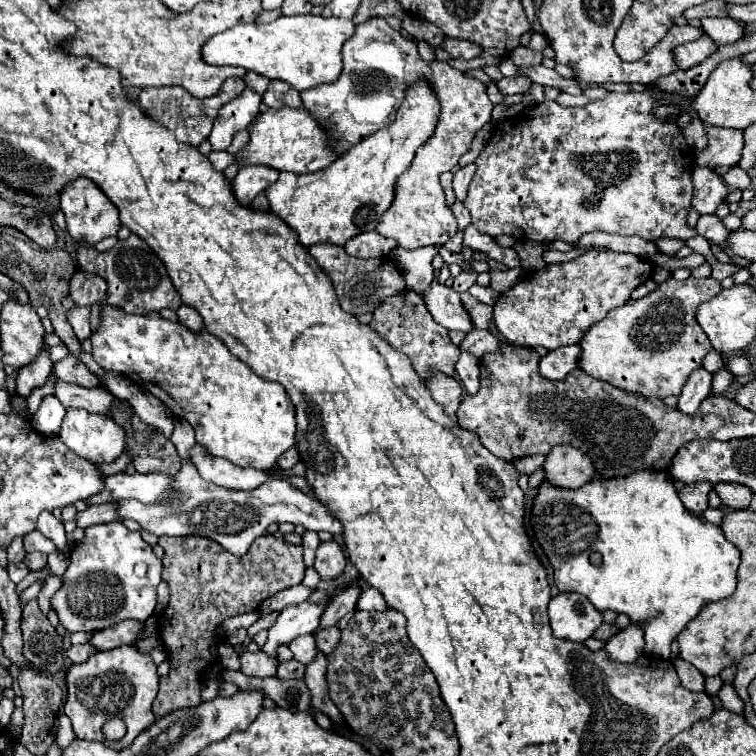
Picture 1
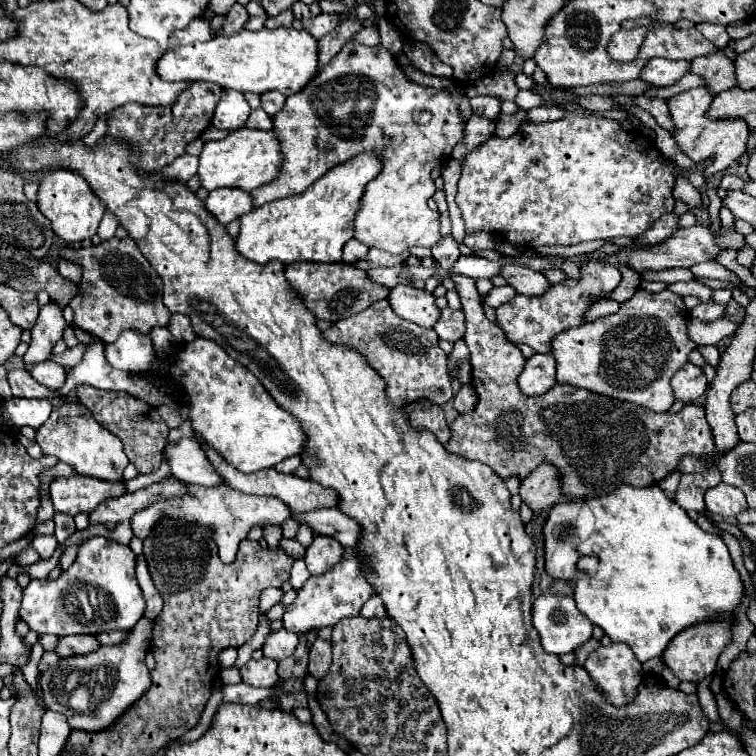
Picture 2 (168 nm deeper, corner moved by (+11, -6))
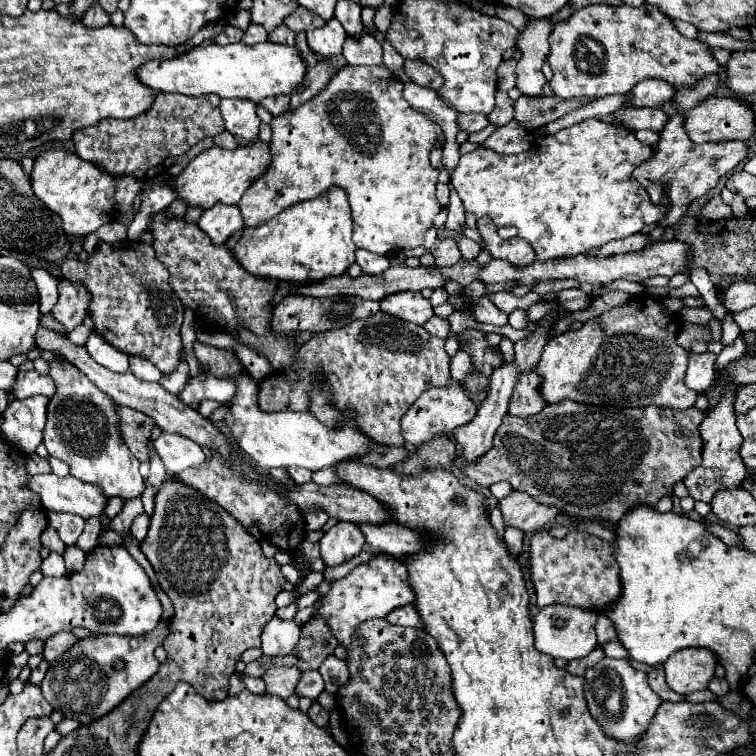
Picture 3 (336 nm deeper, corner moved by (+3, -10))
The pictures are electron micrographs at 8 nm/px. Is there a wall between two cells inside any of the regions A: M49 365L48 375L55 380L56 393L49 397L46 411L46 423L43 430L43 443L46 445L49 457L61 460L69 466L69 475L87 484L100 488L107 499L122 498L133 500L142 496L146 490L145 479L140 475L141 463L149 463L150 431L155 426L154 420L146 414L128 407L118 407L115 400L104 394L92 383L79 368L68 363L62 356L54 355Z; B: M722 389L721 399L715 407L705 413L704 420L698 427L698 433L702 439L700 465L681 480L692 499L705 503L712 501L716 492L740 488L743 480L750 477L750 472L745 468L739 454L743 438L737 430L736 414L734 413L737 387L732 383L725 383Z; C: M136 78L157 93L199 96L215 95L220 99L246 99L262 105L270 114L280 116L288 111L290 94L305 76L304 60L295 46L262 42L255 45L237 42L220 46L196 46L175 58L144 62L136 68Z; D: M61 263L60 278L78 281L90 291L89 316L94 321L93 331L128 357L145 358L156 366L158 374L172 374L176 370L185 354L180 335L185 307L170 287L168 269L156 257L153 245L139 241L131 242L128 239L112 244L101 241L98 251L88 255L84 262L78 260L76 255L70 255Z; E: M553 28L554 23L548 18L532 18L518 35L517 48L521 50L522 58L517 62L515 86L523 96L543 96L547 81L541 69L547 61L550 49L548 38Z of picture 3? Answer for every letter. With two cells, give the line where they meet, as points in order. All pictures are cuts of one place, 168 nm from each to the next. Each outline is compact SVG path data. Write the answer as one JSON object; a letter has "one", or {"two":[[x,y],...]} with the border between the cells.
{"A":{"two":[[119,407],[117,413],[119,416],[121,438],[129,451],[141,462]]},"B":"one","C":{"two":[[289,95],[270,95],[260,104]]},"D":"one","E":"one"}

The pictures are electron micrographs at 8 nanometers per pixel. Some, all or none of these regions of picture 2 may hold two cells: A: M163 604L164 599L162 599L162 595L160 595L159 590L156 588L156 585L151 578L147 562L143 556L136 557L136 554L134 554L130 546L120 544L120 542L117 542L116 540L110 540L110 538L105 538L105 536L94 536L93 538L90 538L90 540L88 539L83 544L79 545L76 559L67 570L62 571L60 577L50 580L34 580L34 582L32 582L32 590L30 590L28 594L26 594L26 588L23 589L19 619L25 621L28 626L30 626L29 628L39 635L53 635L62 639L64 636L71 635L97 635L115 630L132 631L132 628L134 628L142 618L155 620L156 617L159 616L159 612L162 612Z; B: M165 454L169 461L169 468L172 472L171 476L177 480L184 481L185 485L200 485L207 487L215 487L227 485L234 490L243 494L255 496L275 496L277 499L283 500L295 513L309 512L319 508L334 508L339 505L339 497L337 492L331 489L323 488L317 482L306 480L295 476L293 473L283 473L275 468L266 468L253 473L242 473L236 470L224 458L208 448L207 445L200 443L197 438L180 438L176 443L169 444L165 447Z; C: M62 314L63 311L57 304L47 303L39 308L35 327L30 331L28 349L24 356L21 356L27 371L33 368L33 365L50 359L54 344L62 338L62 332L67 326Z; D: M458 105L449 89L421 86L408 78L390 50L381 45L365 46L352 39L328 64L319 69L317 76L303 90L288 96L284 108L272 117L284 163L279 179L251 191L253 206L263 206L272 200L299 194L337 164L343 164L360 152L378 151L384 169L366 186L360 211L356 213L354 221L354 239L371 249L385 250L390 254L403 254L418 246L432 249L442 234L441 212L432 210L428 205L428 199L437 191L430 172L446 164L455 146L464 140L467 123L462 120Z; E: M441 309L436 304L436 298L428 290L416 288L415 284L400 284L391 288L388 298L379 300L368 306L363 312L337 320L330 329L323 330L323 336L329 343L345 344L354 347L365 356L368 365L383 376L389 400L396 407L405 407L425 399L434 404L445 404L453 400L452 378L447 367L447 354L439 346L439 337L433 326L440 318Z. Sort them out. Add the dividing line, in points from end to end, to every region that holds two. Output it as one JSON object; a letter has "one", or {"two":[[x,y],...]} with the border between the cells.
{"A":{"two":[[137,557],[135,576],[145,603],[143,617]]},"B":{"two":[[201,443],[201,447],[214,471],[225,484]]},"C":"one","D":"one","E":{"two":[[388,297],[391,308],[398,315],[418,325],[432,328]]}}

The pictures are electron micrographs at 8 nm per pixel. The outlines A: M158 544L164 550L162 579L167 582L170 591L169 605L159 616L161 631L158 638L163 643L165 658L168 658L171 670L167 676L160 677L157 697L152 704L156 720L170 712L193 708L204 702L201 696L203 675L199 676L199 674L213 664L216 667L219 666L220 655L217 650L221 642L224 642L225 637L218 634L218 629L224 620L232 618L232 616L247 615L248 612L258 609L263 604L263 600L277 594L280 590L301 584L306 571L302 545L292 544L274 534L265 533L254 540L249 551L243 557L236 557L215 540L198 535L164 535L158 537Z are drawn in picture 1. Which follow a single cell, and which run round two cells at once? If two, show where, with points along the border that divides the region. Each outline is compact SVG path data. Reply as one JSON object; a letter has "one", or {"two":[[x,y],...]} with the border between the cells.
{"A":"one"}

